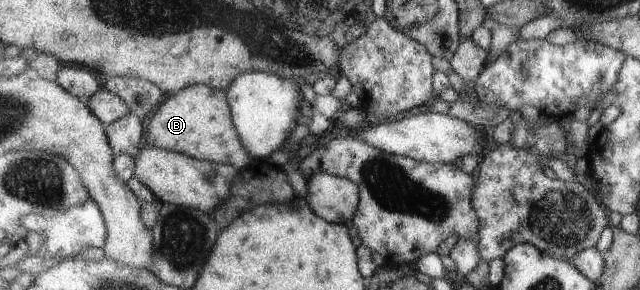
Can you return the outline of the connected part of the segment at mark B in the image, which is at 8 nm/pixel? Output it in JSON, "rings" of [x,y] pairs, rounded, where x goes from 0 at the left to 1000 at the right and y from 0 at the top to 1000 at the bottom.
{"rings":[[[320,290],[295,297],[292,310],[258,338],[236,400],[230,455],[228,490],[241,507],[272,517],[314,552],[364,566],[373,586],[395,559],[369,445],[355,314],[336,310]]]}

